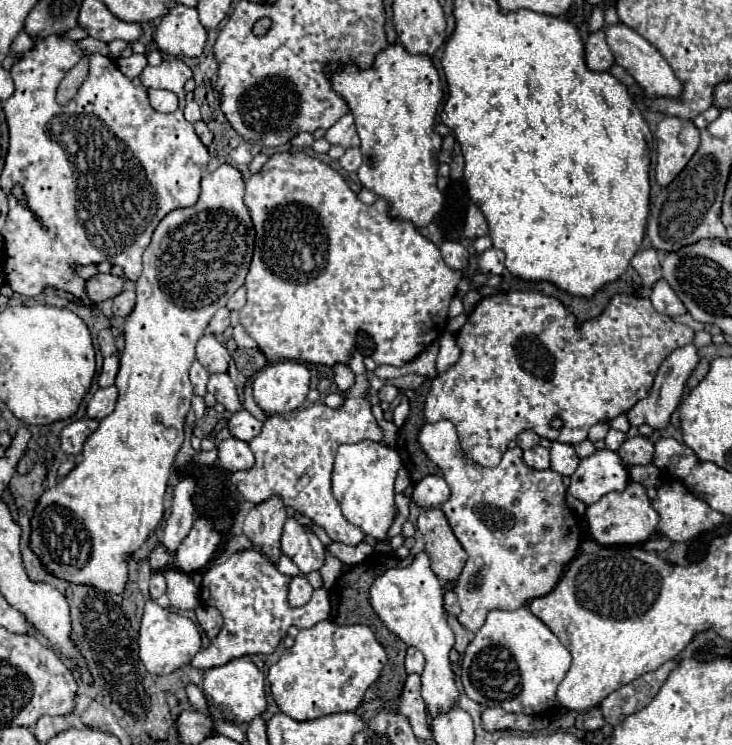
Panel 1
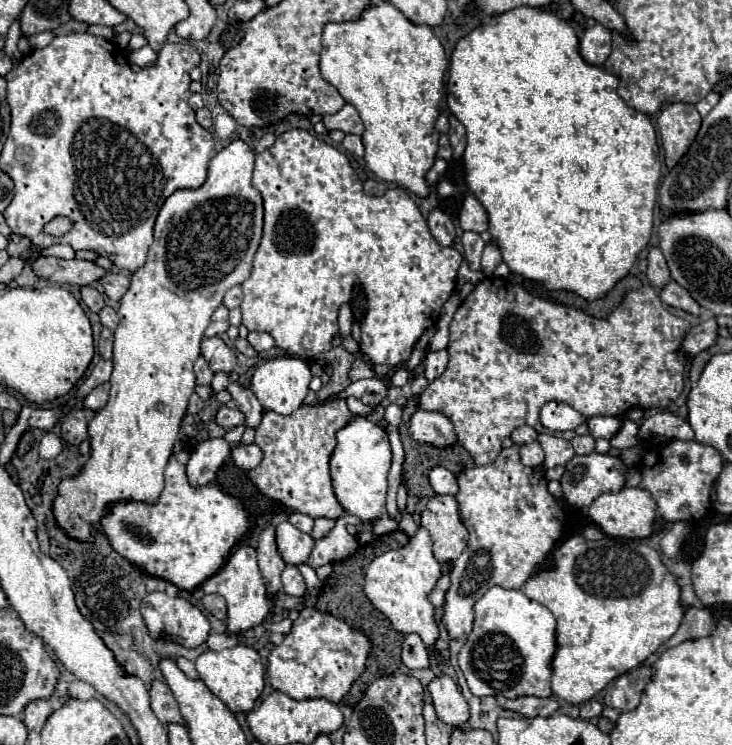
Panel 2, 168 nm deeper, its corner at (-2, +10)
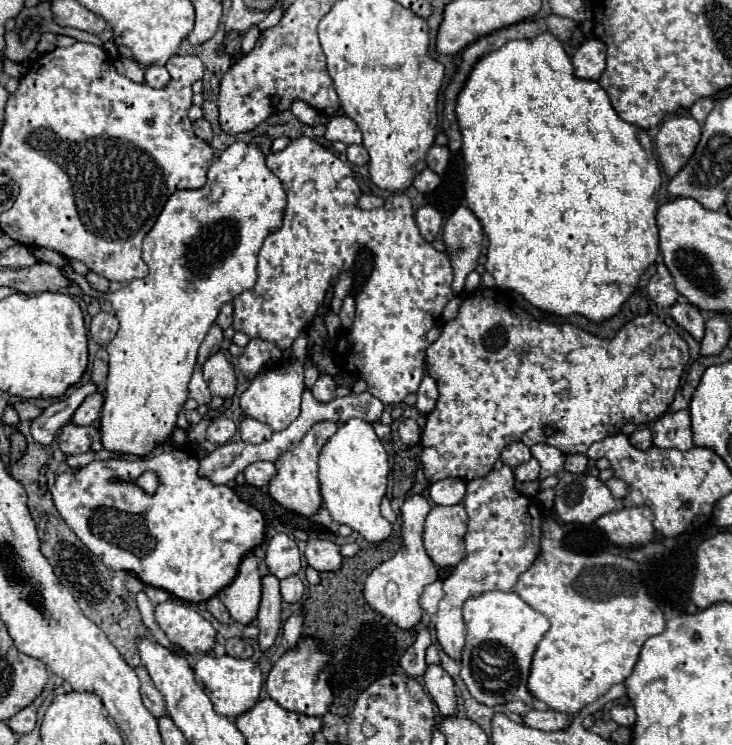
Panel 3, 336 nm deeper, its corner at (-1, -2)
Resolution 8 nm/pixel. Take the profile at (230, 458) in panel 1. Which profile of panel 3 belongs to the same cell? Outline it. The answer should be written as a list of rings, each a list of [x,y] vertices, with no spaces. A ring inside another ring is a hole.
[[[255,462],[255,464],[249,464],[245,468],[245,472],[243,472],[247,484],[257,486],[257,488],[265,488],[273,474],[275,474],[275,464],[273,462]]]

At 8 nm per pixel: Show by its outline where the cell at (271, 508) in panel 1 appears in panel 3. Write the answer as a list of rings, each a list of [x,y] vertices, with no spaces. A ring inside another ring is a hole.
[[[265,574],[261,578],[263,582],[263,596],[261,596],[261,606],[257,614],[259,622],[259,648],[265,652],[277,638],[279,626],[281,626],[281,592],[279,592],[279,578],[273,574]]]

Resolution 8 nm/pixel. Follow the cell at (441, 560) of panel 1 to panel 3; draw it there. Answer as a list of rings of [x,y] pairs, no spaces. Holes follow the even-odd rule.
[[[463,504],[433,506],[425,520],[423,544],[429,558],[441,566],[457,566],[465,556],[465,530],[468,516]]]

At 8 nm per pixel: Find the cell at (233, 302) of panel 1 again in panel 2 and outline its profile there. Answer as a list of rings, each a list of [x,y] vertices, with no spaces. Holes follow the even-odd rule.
[[[240,286],[230,288],[230,290],[226,292],[224,300],[222,300],[222,304],[224,304],[226,308],[230,308],[230,310],[232,310],[232,308],[238,308],[240,302],[242,302],[242,288],[240,288]]]

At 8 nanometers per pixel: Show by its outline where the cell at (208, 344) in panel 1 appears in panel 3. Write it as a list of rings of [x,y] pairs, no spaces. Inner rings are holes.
[[[221,352],[213,354],[203,364],[203,376],[213,396],[231,398],[235,394],[235,370]]]

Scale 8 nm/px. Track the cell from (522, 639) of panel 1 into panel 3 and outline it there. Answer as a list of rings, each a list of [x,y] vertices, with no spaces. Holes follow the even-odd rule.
[[[499,590],[485,592],[479,598],[467,600],[463,606],[463,618],[467,624],[467,644],[461,658],[461,680],[465,682],[469,694],[483,706],[497,706],[515,700],[531,706],[535,702],[535,696],[529,692],[527,680],[537,644],[543,640],[543,636],[551,626],[549,620],[541,612],[525,604],[515,592],[499,592]]]

